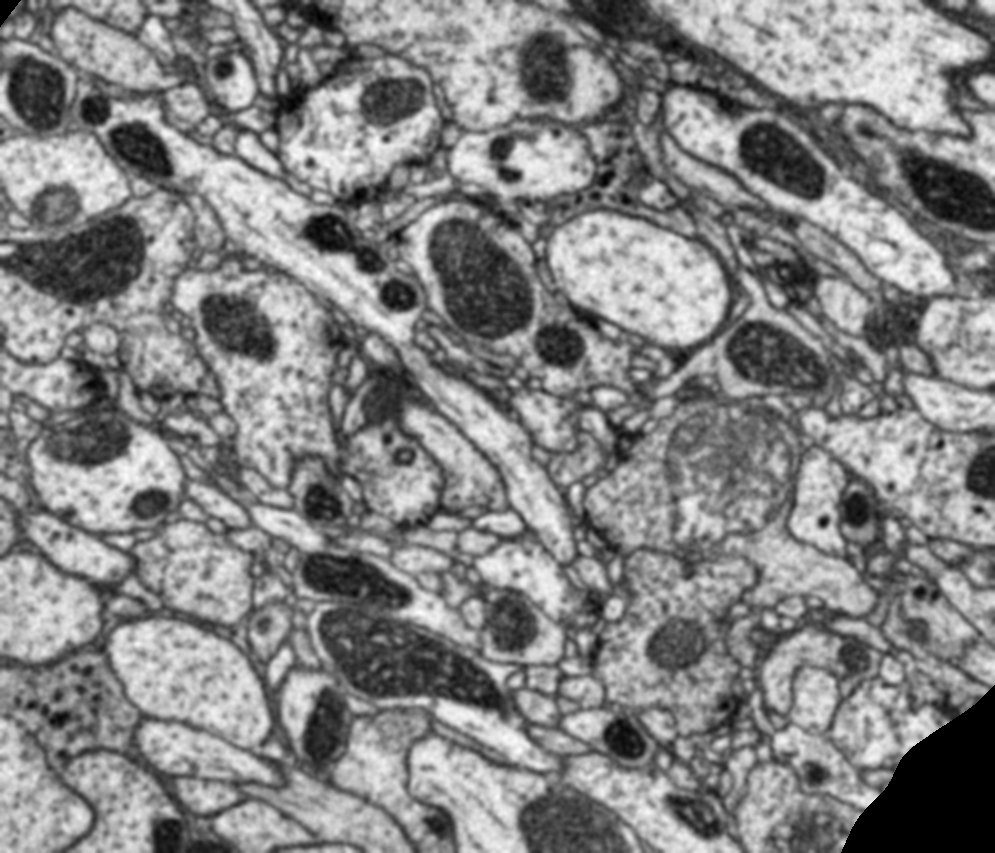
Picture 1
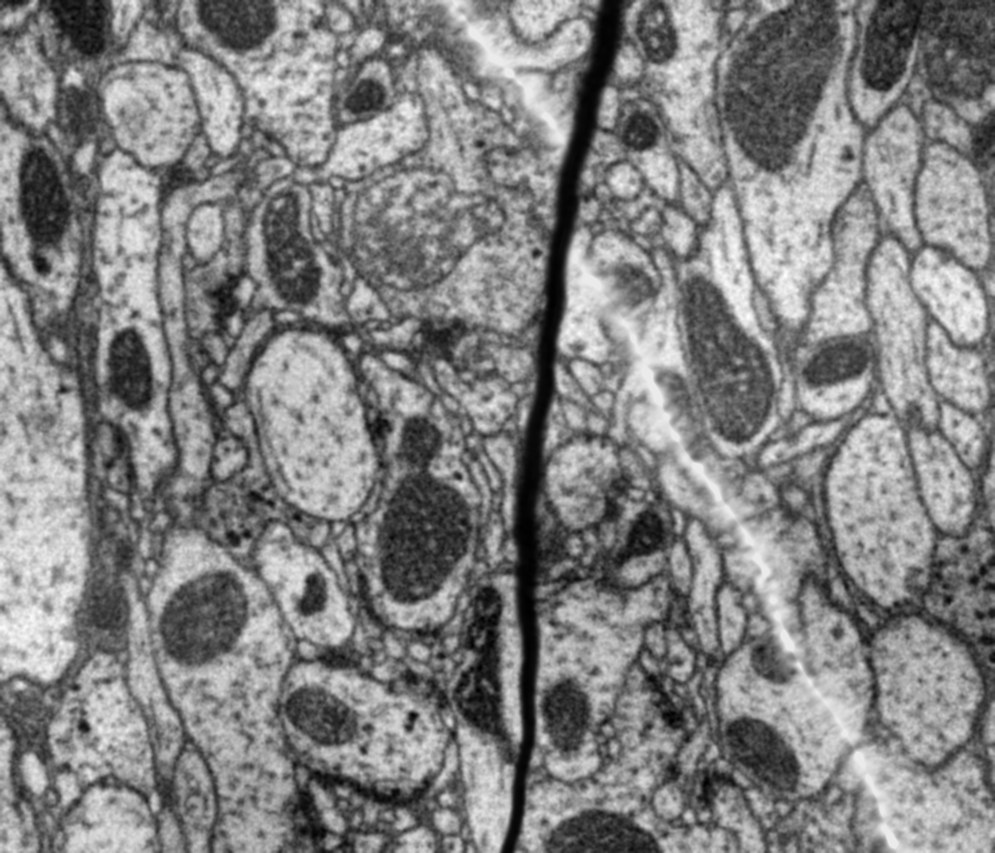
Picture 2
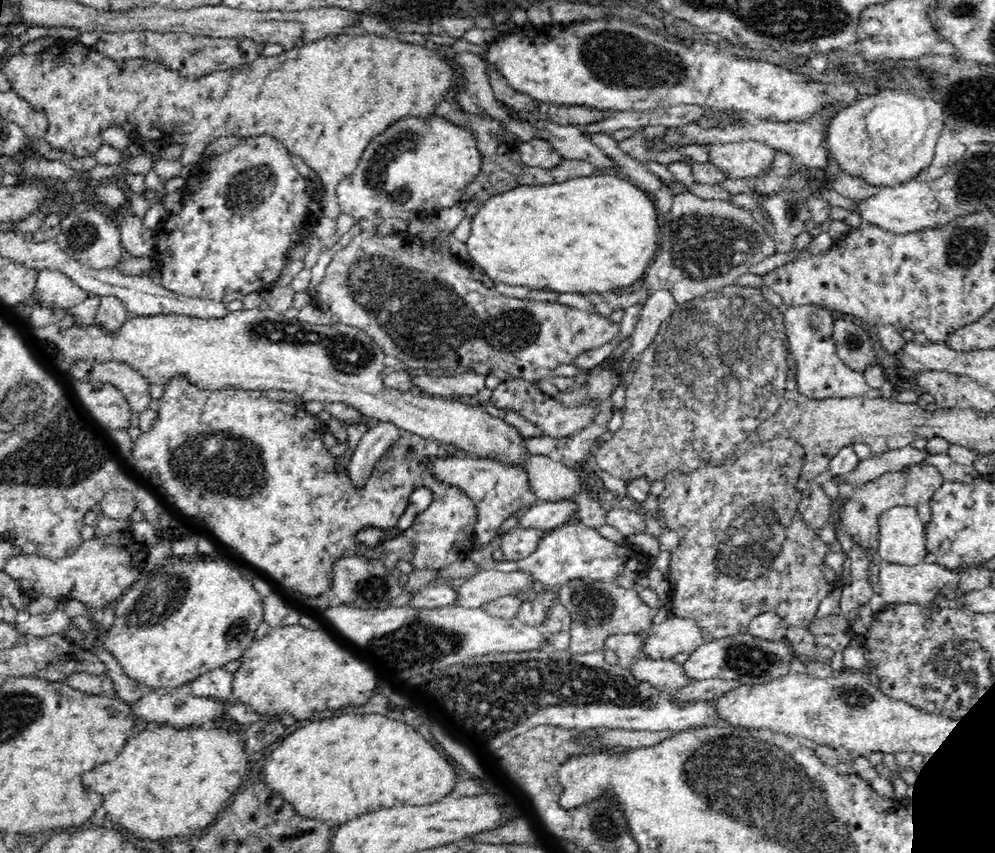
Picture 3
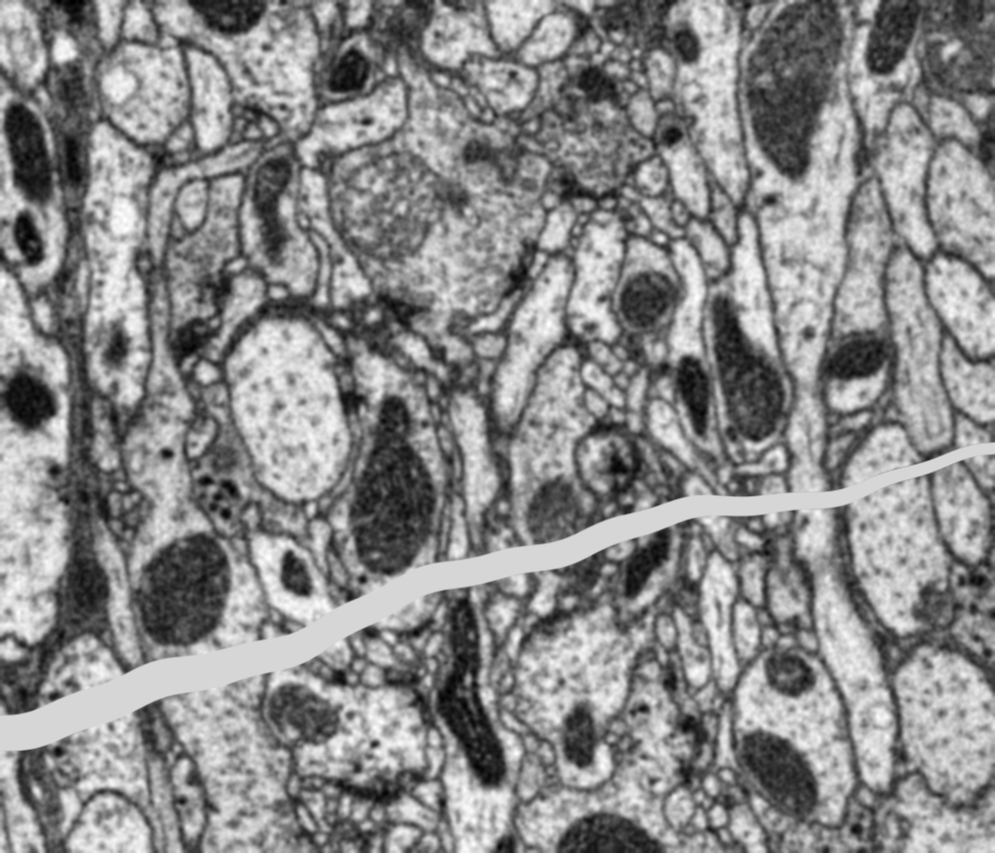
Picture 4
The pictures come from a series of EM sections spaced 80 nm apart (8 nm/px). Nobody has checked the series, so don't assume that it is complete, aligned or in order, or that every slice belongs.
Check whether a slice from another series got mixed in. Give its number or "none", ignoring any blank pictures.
none

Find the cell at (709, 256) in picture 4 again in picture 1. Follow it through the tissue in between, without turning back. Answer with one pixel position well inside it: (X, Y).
(536, 709)

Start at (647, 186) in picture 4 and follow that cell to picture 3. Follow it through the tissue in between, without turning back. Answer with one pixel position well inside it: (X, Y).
(663, 641)

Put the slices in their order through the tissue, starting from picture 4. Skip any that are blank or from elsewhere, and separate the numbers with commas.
4, 2, 1, 3

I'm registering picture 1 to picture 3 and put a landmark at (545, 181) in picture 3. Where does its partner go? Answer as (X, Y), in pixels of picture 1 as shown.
(651, 226)

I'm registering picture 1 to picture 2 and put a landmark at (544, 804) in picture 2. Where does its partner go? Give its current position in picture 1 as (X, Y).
(169, 244)

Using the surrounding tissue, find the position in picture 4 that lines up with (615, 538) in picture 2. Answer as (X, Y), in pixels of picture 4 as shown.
(635, 544)

